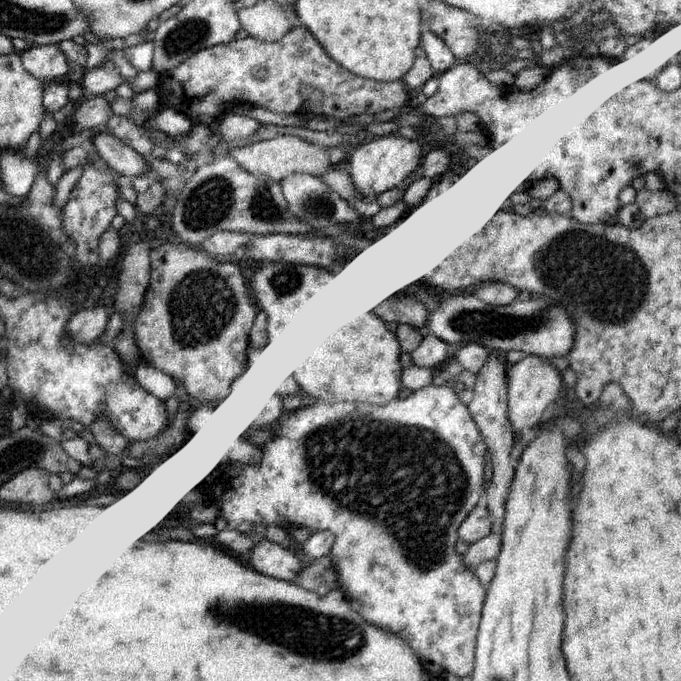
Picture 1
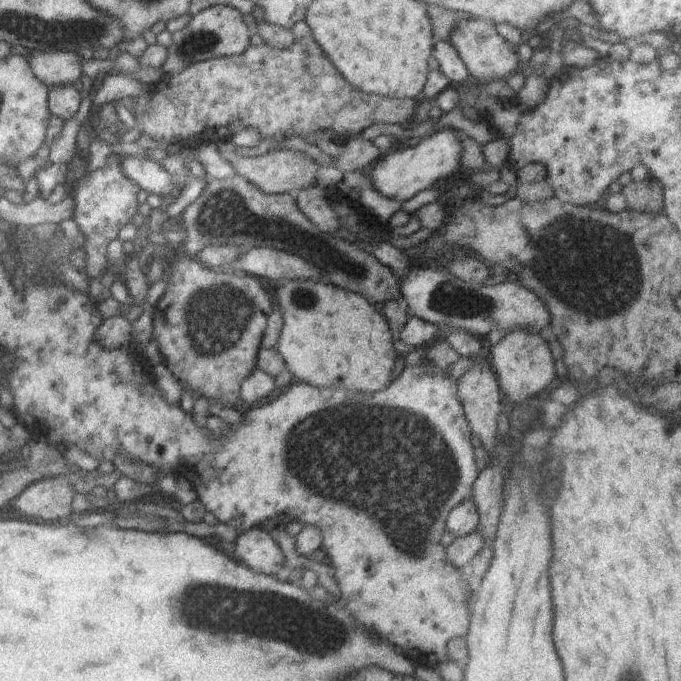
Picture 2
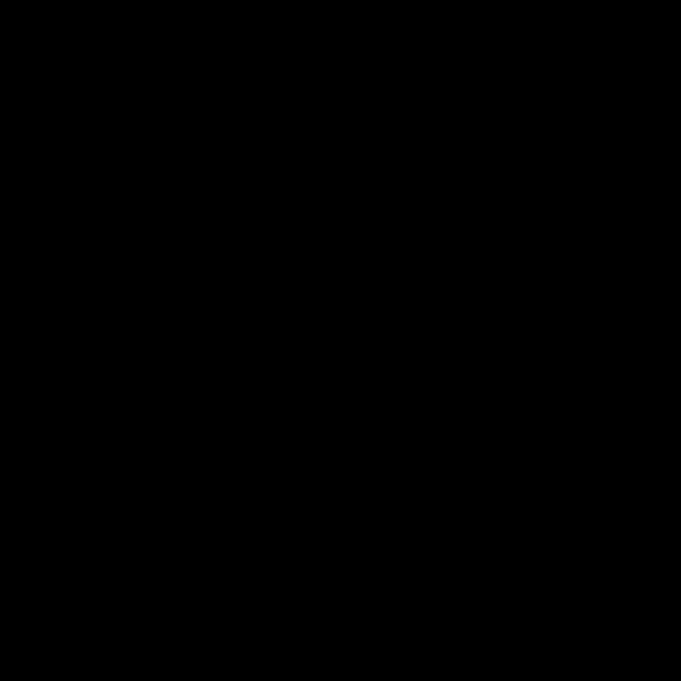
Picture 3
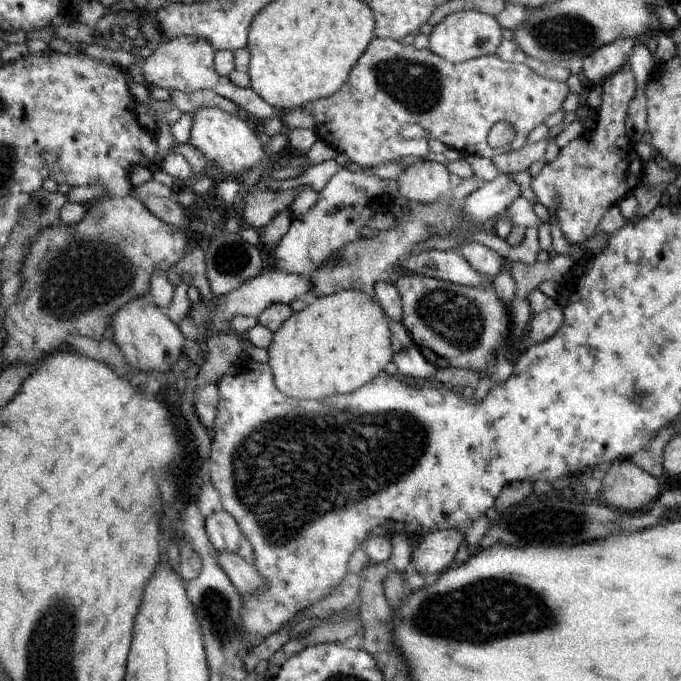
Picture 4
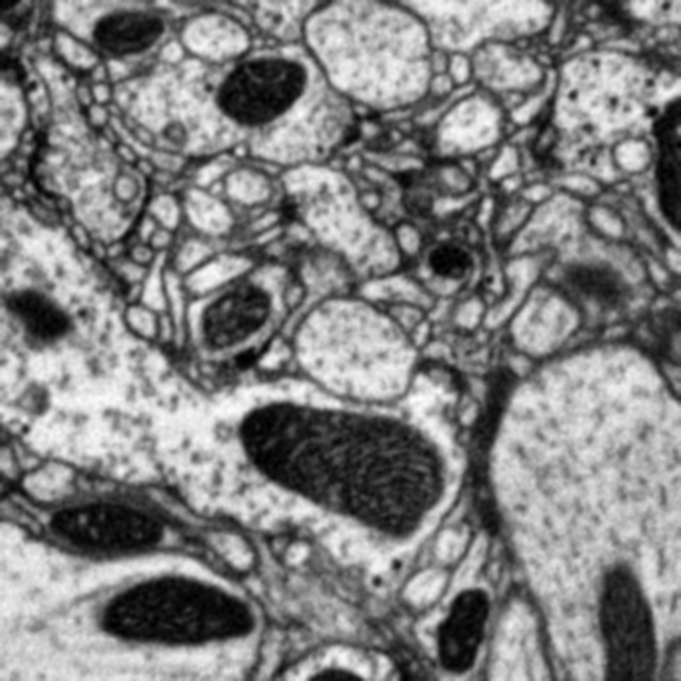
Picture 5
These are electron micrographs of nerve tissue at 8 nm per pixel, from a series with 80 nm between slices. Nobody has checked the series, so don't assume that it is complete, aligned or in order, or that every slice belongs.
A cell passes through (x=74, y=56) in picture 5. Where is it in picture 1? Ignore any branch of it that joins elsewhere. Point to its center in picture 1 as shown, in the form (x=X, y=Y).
(x=46, y=63)

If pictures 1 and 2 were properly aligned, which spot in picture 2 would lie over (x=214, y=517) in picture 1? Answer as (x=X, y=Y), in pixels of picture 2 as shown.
(x=205, y=506)

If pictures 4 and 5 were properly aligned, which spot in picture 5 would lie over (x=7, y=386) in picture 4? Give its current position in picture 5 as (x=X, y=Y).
(x=673, y=386)

